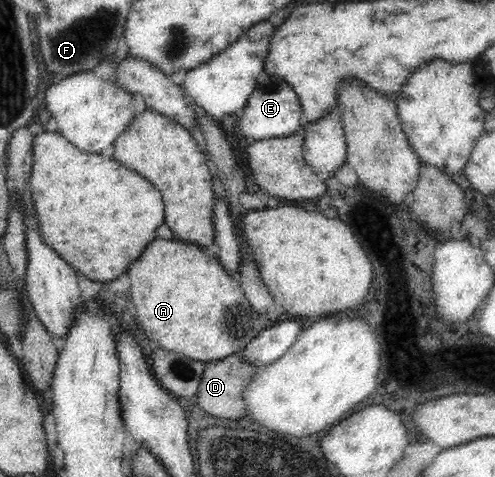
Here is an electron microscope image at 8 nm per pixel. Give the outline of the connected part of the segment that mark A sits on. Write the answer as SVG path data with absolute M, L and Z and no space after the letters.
M153 240L147 250L143 252L143 256L133 262L129 266L129 278L131 278L131 300L137 311L137 320L140 324L140 328L144 330L150 340L155 340L161 348L165 350L171 350L171 352L177 354L183 354L187 358L194 361L211 362L218 361L222 358L227 358L233 354L238 353L241 349L244 349L248 342L255 338L270 322L265 315L259 314L251 306L251 303L247 300L243 287L238 283L237 279L225 271L225 267L219 263L217 257L207 255L205 249L197 244L185 243L183 241L175 242L175 240Z

